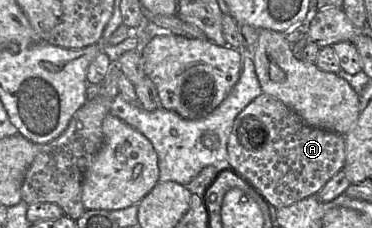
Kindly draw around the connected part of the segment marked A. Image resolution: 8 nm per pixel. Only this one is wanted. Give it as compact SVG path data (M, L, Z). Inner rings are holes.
M261 93L261 95L251 101L234 119L232 130L227 142L227 152L227 164L248 178L259 190L261 190L270 204L272 204L276 209L289 206L299 200L317 194L331 177L333 177L338 171L342 170L346 156L344 135L307 125L292 109L275 97L265 93Z

